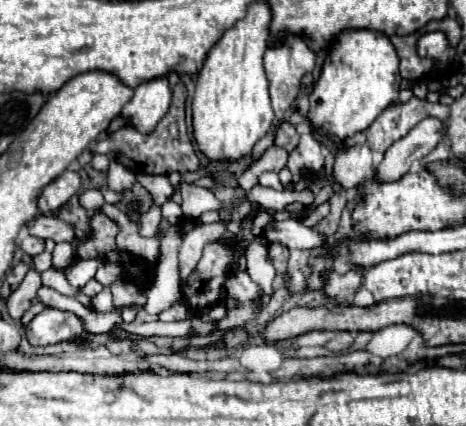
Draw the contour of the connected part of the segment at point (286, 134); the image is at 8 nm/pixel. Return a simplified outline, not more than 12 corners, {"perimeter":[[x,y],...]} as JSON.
{"perimeter":[[282,121],[276,131],[276,145],[290,153],[300,135],[296,127]]}

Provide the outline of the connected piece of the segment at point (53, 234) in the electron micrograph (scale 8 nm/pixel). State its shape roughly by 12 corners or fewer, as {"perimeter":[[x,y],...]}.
{"perimeter":[[38,215],[28,221],[28,233],[54,243],[72,241],[72,225]]}

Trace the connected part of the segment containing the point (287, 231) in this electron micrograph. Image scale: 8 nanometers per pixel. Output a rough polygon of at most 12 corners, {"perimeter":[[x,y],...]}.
{"perimeter":[[294,219],[276,221],[262,241],[324,249],[324,233]]}

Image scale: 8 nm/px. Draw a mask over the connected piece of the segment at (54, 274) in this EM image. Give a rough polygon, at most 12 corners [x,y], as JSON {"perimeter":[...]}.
{"perimeter":[[58,269],[42,273],[42,285],[56,291],[74,295],[64,271]]}

